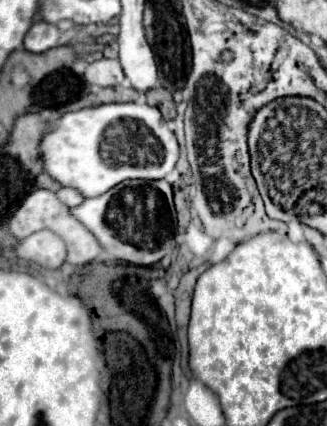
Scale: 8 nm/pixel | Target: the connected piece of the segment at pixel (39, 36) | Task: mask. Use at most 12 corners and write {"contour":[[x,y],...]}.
{"contour":[[39,20],[25,36],[25,50],[59,46],[57,24]]}

